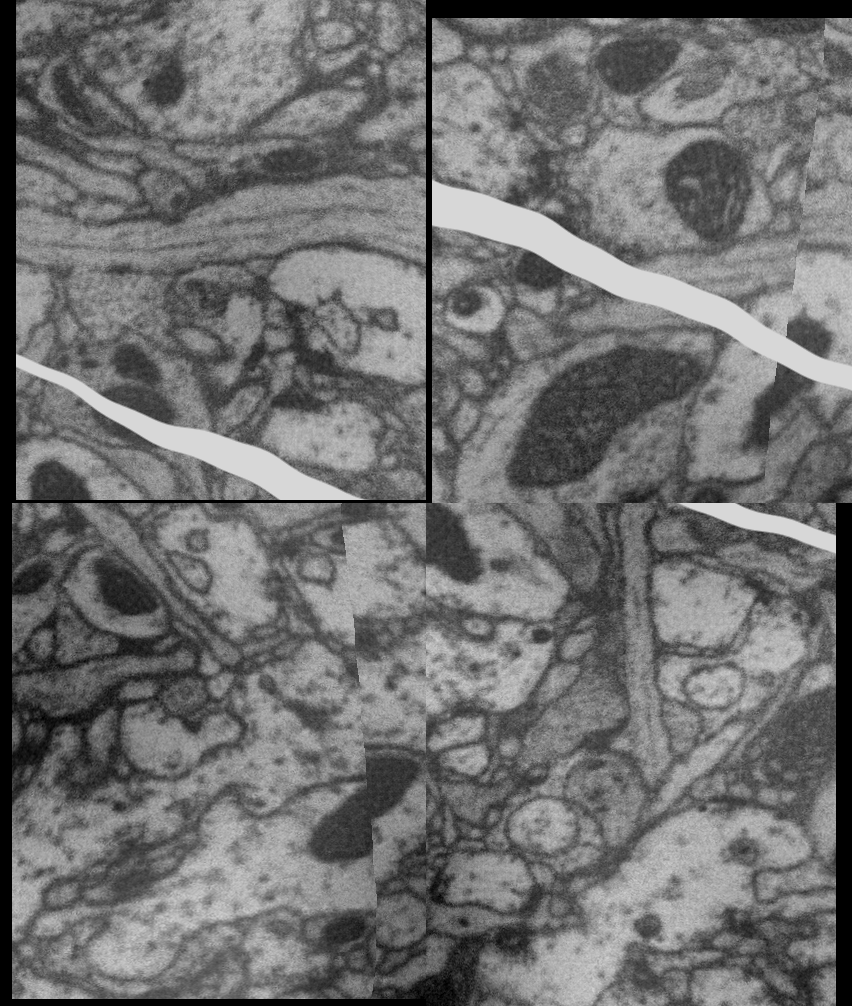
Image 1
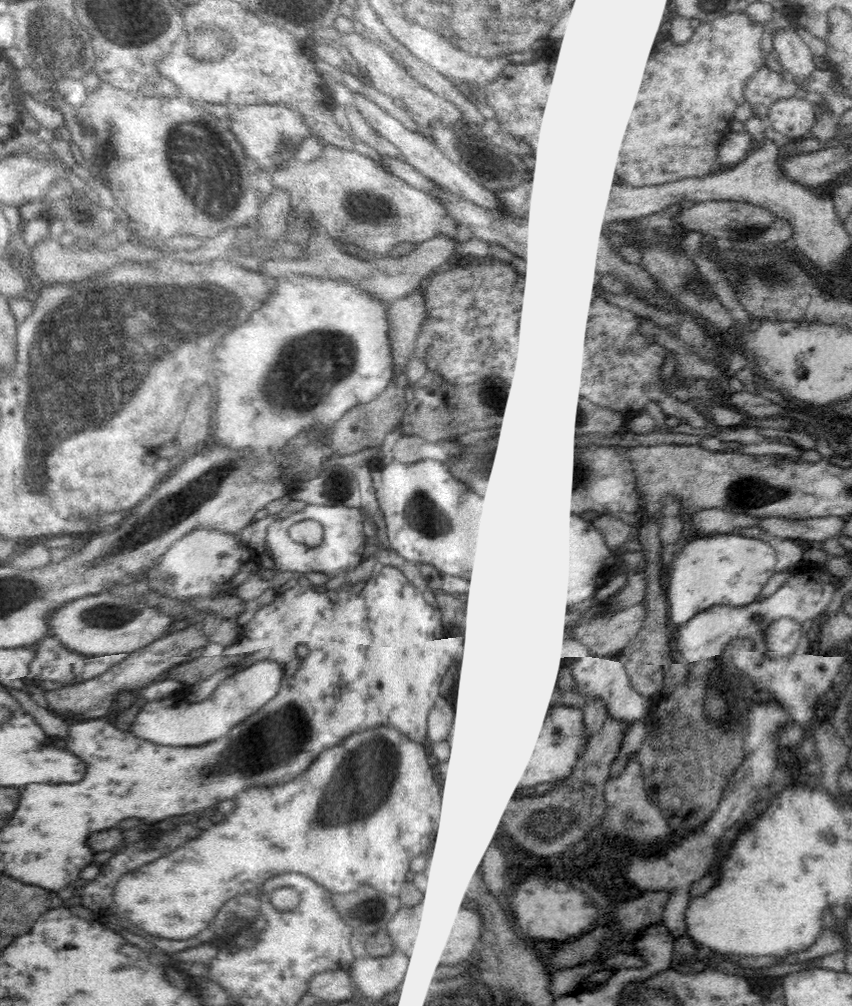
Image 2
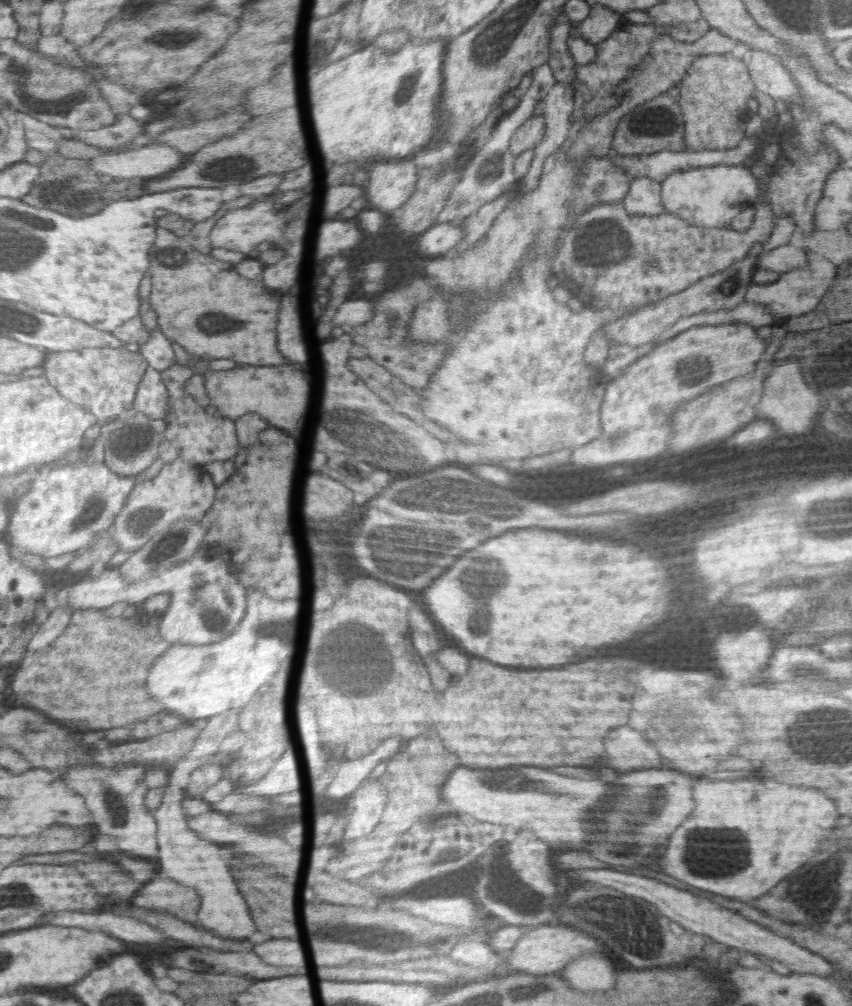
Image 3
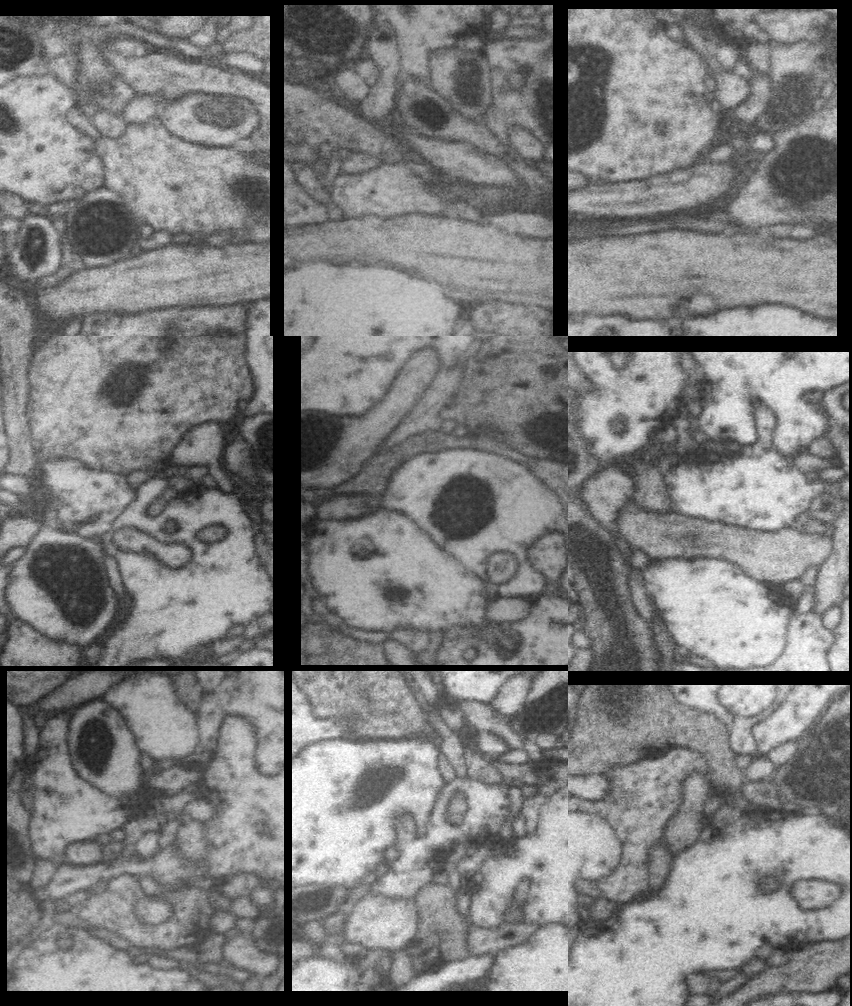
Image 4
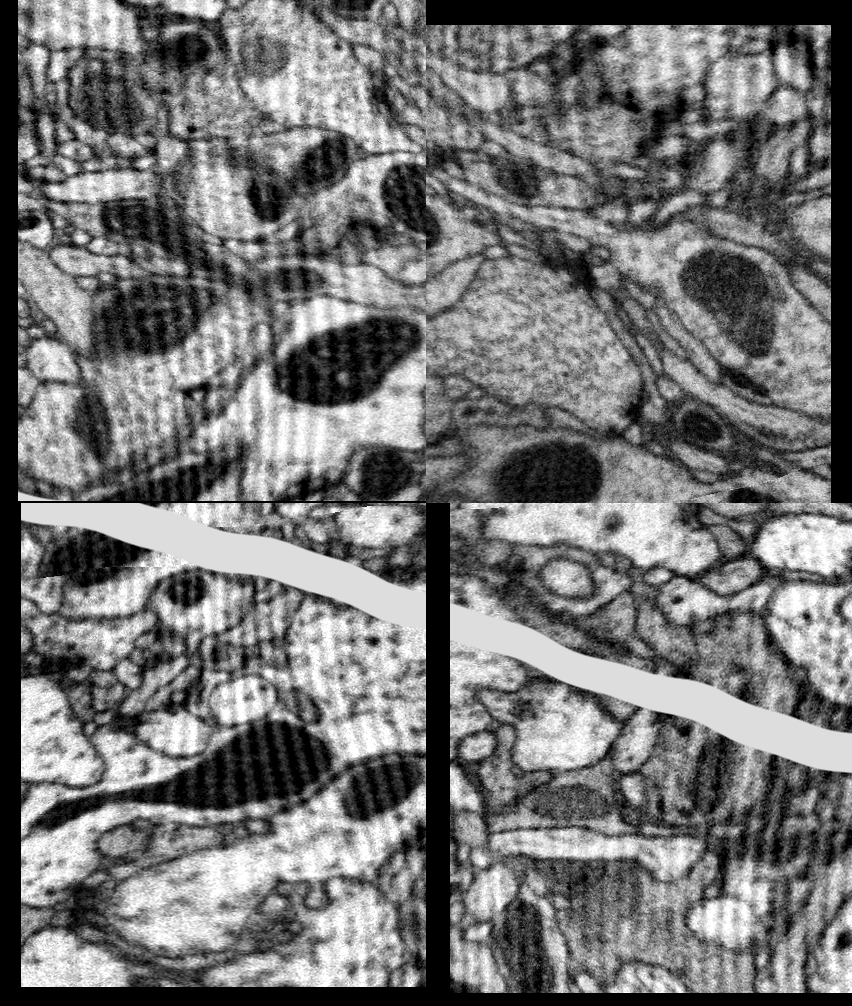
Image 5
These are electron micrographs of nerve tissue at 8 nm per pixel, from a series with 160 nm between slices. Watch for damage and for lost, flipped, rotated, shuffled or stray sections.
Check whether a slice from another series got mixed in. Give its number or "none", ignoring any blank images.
3

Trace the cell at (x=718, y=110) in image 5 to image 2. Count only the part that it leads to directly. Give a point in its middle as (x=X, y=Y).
(x=765, y=88)

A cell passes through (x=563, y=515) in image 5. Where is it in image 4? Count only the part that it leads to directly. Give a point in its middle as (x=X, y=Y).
(x=473, y=504)

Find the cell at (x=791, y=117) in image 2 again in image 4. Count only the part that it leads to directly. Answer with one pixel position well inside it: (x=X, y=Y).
(x=731, y=90)

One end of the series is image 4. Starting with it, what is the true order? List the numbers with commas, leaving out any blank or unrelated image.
4, 1, 2, 5

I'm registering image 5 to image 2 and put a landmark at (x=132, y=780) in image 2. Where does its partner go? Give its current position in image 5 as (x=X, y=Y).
(x=144, y=784)

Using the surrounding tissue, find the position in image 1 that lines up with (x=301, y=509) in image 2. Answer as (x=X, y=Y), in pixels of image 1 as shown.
(x=321, y=548)

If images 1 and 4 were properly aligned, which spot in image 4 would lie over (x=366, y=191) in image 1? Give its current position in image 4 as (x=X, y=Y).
(x=768, y=254)

